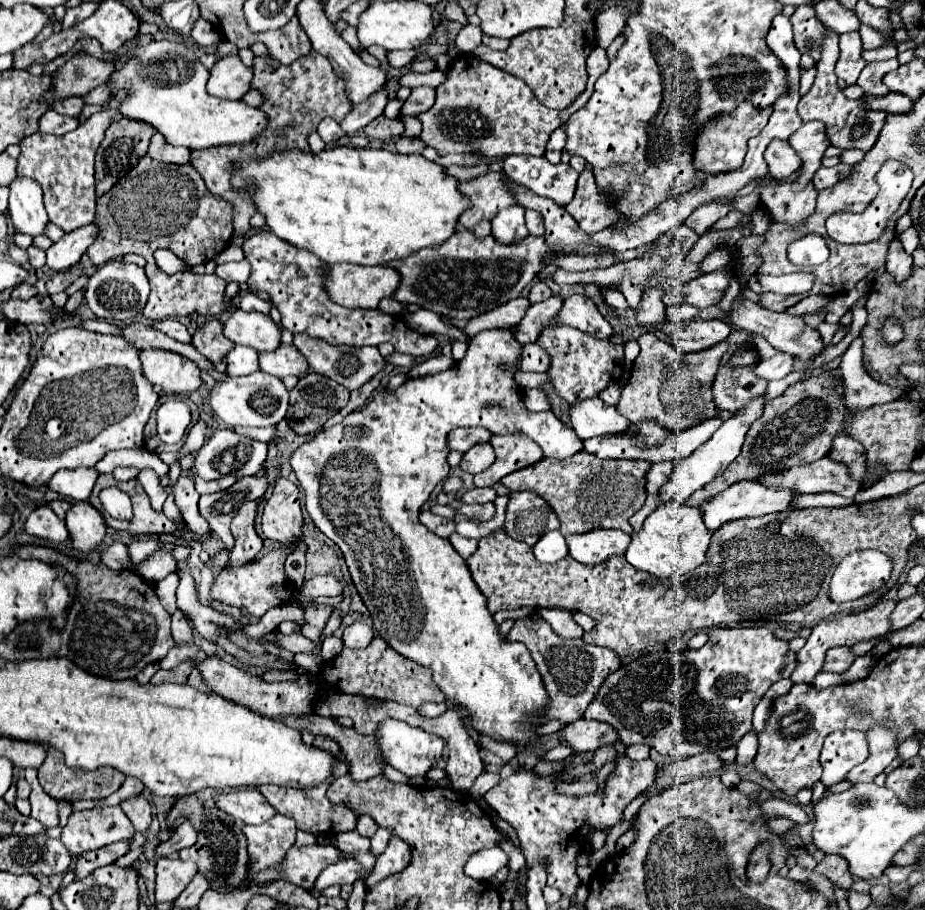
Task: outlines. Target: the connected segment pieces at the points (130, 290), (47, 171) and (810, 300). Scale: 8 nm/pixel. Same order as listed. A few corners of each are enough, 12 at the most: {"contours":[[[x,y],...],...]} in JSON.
{"contours":[[[113,259],[85,285],[85,305],[107,321],[141,315],[145,269]],[[115,107],[23,139],[17,175],[71,233],[95,219],[93,157]],[[825,295],[807,297],[787,309],[793,315],[807,315],[823,309],[829,301]]]}

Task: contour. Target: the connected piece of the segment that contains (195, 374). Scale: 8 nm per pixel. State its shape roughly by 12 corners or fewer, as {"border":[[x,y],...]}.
{"border":[[139,351],[143,375],[167,393],[201,385],[199,367],[173,351]]}

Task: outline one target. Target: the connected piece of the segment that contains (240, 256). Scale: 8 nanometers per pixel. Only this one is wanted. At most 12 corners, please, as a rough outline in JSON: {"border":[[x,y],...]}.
{"border":[[229,247],[215,258],[217,264],[244,259],[240,247]]}

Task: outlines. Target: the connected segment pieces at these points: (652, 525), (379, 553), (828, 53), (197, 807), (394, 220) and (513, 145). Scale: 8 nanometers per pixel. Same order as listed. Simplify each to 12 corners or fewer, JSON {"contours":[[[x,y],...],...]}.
{"contours":[[[665,503],[631,533],[625,557],[669,579],[705,561],[697,507]],[[507,329],[303,443],[305,509],[373,629],[481,733],[547,691],[417,511],[447,435],[583,441],[533,413]],[[823,33],[817,77],[799,101],[835,147],[867,153],[885,111],[849,101],[835,79],[839,35]],[[195,795],[169,813],[197,829],[179,859],[197,863],[211,889],[227,893],[245,875],[245,835],[217,807]],[[335,145],[243,161],[271,233],[387,265],[467,199],[423,155]],[[459,53],[419,139],[447,153],[543,155],[551,133],[593,95],[563,111],[499,67]]]}

